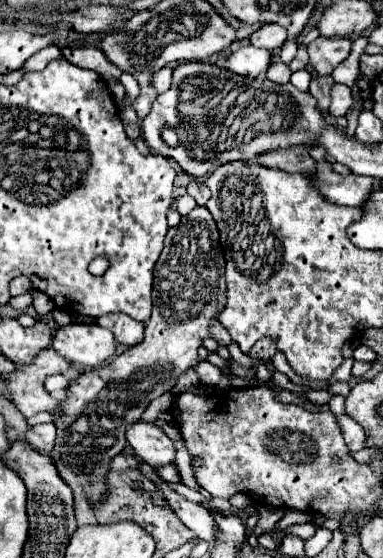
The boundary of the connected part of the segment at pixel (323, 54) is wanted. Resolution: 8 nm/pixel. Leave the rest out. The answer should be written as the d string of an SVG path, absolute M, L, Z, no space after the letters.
M320 36L318 40L310 42L306 48L308 48L308 56L310 56L310 66L318 74L330 74L342 60L348 58L352 42L348 38Z

